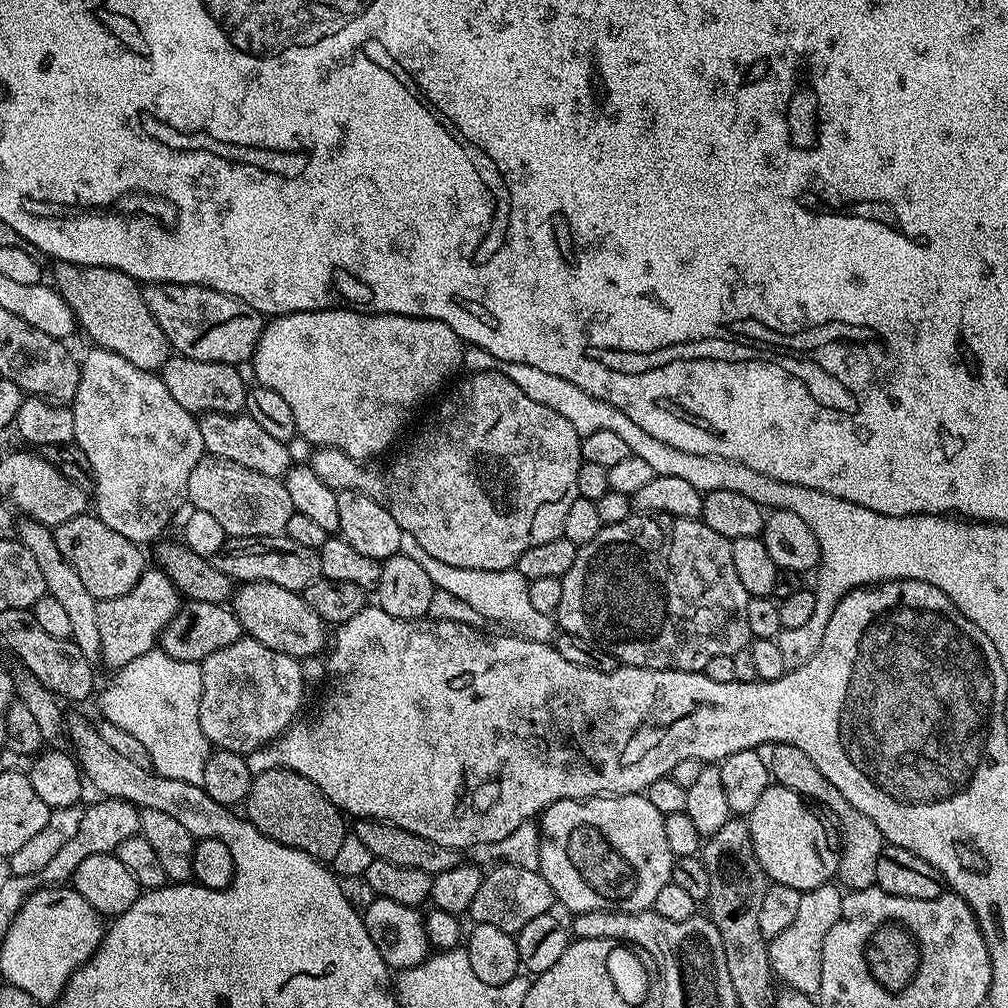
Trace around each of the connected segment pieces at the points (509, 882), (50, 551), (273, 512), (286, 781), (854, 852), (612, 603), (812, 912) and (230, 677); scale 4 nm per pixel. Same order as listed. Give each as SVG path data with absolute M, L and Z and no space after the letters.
M503 864L485 875L482 886L478 886L478 894L474 902L470 902L467 915L477 924L498 926L498 930L516 933L526 926L526 922L538 918L538 914L552 912L557 903L556 896L550 890L550 882L538 870L520 869L518 866Z
M31 518L25 519L25 521L25 524L23 521L19 525L18 539L20 543L26 545L30 554L34 554L34 559L42 570L42 582L46 582L47 595L52 596L54 602L58 602L66 609L66 615L70 618L70 639L78 646L78 650L82 650L82 654L86 654L88 660L99 661L102 638L98 635L97 600L90 594L90 590L86 590L82 578L78 578L78 573L74 570L74 566L70 566L70 562L66 562L62 550L58 550L53 529L49 525L40 524Z
M207 454L190 473L187 503L214 517L228 538L281 535L294 511L283 479L258 474L246 466L238 466L238 462Z
M271 768L252 781L246 818L274 842L302 850L321 862L331 862L346 837L345 813L335 808L310 778L288 768Z
M773 744L770 752L772 752L772 756L767 757L768 770L775 783L786 786L786 790L794 790L799 796L805 797L817 805L825 804L840 819L840 824L838 823L840 833L839 883L845 889L853 892L861 892L873 887L878 874L878 858L886 847L882 830L878 830L878 826L874 826L874 822L870 818L866 818L866 814L862 814L862 810L854 810L854 806L850 806L850 802L846 802L846 798L842 798L838 786L834 786L834 782L830 782L830 778L826 778L826 774L822 774L822 770L818 770L818 766L814 766L814 762L810 762L809 756L802 750L798 750L798 746Z
M633 514L622 522L605 524L599 534L585 544L579 545L574 558L574 566L566 570L562 578L562 602L558 602L554 620L563 631L578 634L578 638L586 638L600 648L615 656L621 665L629 668L657 668L658 670L674 670L675 672L703 672L706 662L723 656L733 656L736 652L747 649L753 639L750 625L746 623L746 606L750 599L746 586L738 578L734 567L734 558L730 554L731 540L722 538L722 534L710 530L704 521L697 518L687 520L677 516L661 516L656 514Z
M832 882L800 893L798 915L794 917L794 922L790 922L782 934L768 941L772 974L781 985L811 997L819 993L822 982L822 946L826 942L826 934L830 934L830 926L838 922L843 901L841 889Z
M241 638L226 650L199 661L202 676L198 714L202 734L221 751L248 755L272 743L297 719L304 700L304 672L295 656L270 650L262 642Z

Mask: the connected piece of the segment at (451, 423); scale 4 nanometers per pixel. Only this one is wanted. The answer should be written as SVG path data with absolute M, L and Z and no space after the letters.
M497 370L497 371L494 371L494 372L473 372L473 373L471 373L471 374L468 374L468 375L465 375L465 376L464 376L464 377L463 377L463 378L464 378L464 379L465 379L465 380L464 380L464 381L462 381L462 382L461 382L461 384L460 384L460 385L458 385L458 386L457 386L457 388L456 388L456 389L454 389L454 390L453 390L453 392L452 392L452 397L450 397L450 398L449 398L449 400L444 400L444 401L442 401L442 402L441 402L441 404L440 404L440 405L438 405L438 406L437 406L437 408L436 408L436 413L434 413L434 414L433 414L433 416L432 416L432 417L430 417L430 418L429 418L429 420L428 420L428 421L426 421L426 422L425 422L425 424L424 424L424 429L422 429L422 430L421 430L421 432L420 432L420 433L418 433L418 434L417 434L417 436L416 436L416 444L412 444L412 445L410 445L410 446L409 446L409 448L408 448L408 452L404 452L404 453L402 453L402 454L401 454L401 456L396 456L396 457L394 457L394 458L393 458L393 460L392 460L392 461L390 461L390 462L389 462L389 464L388 464L388 465L386 465L386 466L385 466L385 468L384 468L384 472L383 472L383 470L382 470L382 469L380 469L380 468L368 468L368 467L372 467L372 466L365 466L365 465L364 465L364 464L363 464L363 463L361 463L361 461L359 461L359 460L355 460L355 459L354 459L354 458L350 458L350 457L349 457L349 456L348 456L348 455L347 455L347 454L346 454L346 453L344 453L344 452L343 452L343 451L342 451L342 450L338 450L338 449L337 449L337 448L316 448L316 449L315 449L315 451L313 451L313 452L312 452L312 453L311 453L311 459L310 459L310 463L311 463L311 465L312 465L312 469L313 469L313 470L314 470L314 474L318 474L318 478L322 478L322 482L326 482L326 486L330 486L330 487L331 487L331 488L333 488L333 489L334 489L334 491L336 491L336 492L337 492L337 493L339 493L339 492L344 492L344 491L356 491L356 492L361 492L361 494L363 494L363 495L365 495L365 496L366 496L366 498L370 498L370 499L373 499L373 500L374 500L374 502L376 502L376 503L378 503L378 504L380 504L380 505L381 505L381 506L382 506L382 507L384 507L384 508L385 508L385 509L386 509L386 510L388 510L388 511L389 511L389 512L390 512L390 515L391 515L391 517L392 517L392 518L394 518L394 520L395 520L395 521L396 521L396 522L397 522L397 524L398 524L398 526L399 526L399 527L400 527L400 528L401 528L401 530L402 530L402 532L409 532L409 533L410 533L410 535L411 535L411 536L413 536L413 537L414 537L414 538L418 538L418 546L422 546L422 550L426 550L426 554L430 554L430 558L438 558L438 562L446 562L446 566L454 566L454 567L455 567L455 568L473 568L473 569L474 569L474 570L506 570L506 569L507 569L507 568L515 568L515 567L516 567L516 563L517 563L517 562L518 562L518 558L519 558L519 557L520 557L520 555L522 555L522 553L524 553L524 552L525 552L525 551L526 551L526 550L530 550L530 546L542 546L542 542L554 542L554 541L555 541L555 540L558 540L558 539L561 539L561 537L563 537L563 535L564 535L564 523L565 523L565 522L566 522L566 513L568 513L568 512L569 512L569 511L570 511L570 505L572 505L572 504L573 504L573 502L575 502L575 500L576 500L576 498L577 498L577 494L576 494L576 491L577 491L577 490L578 490L578 470L579 470L579 469L580 469L580 465L581 465L581 463L582 463L582 461L581 461L581 459L580 459L580 442L581 442L581 439L582 439L582 438L581 438L581 436L579 436L579 434L578 434L578 433L576 433L576 431L575 431L575 430L574 430L574 426L570 426L570 422L566 422L566 418L562 418L562 414L558 414L558 413L557 413L557 412L555 412L555 411L554 411L554 410L550 410L550 406L542 406L542 402L534 402L534 398L526 398L526 394L522 394L522 390L518 390L518 386L514 386L514 382L510 382L510 378L506 378L506 377L505 377L505 376L504 376L504 374L503 374L503 371L500 371L500 370Z

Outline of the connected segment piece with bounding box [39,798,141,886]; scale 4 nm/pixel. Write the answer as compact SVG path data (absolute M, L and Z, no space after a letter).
M100 798L97 804L92 804L89 808L85 807L82 811L82 822L78 822L78 834L62 850L58 850L57 856L41 870L39 879L48 886L64 886L72 879L72 875L78 870L86 858L94 854L115 853L116 848L126 838L137 835L140 830L141 809L128 801Z

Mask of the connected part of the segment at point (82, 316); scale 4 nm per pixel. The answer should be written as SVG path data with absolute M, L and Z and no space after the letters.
M59 262L55 267L56 269L52 272L53 278L56 279L54 287L60 293L60 297L72 307L72 312L76 315L76 321L82 332L93 340L91 343L95 347L105 348L126 358L126 362L134 362L134 366L142 370L159 373L170 355L170 345L166 334L162 334L162 326L154 322L154 314L150 314L146 306L141 285L113 268L78 266L70 262Z

